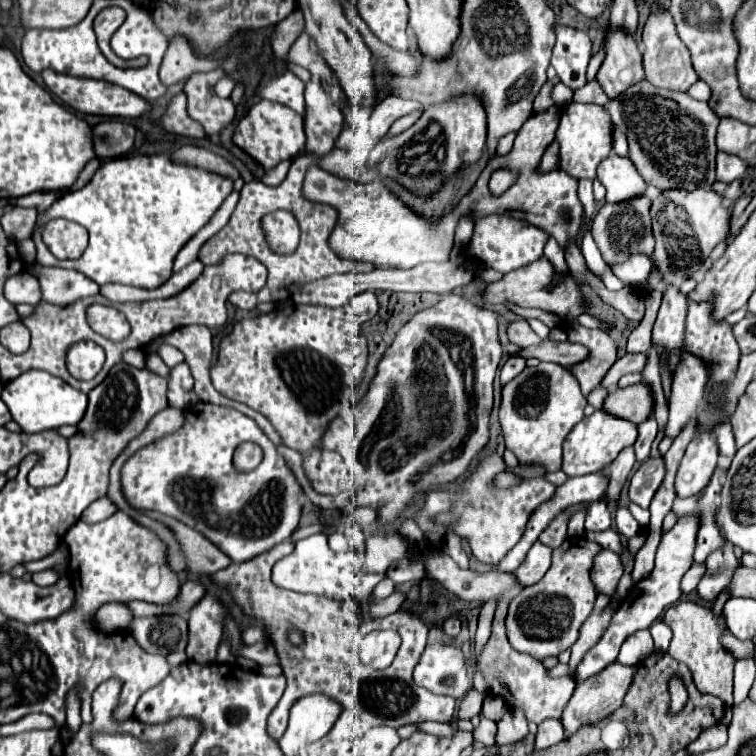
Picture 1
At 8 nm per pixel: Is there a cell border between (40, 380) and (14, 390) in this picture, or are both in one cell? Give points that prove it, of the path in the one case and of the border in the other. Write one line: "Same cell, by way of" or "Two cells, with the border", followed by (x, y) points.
Same cell, by way of (26, 380)

